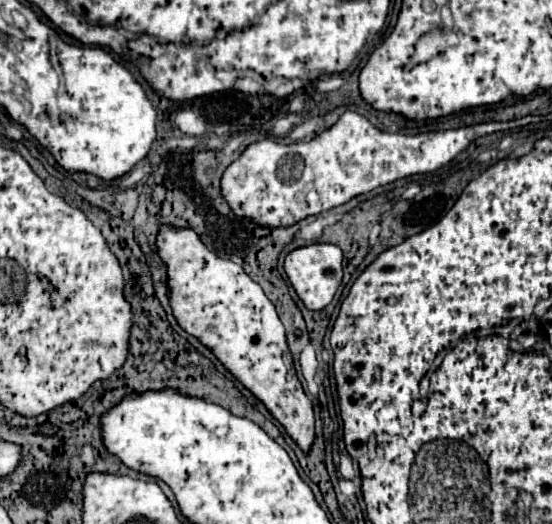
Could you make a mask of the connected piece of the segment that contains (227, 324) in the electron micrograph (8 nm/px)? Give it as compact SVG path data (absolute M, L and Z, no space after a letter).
M164 225L156 245L168 267L168 295L178 325L212 349L222 365L268 407L272 417L284 425L288 435L306 453L314 441L313 405L296 377L284 325L260 285L240 265L206 251L204 243L190 229Z

